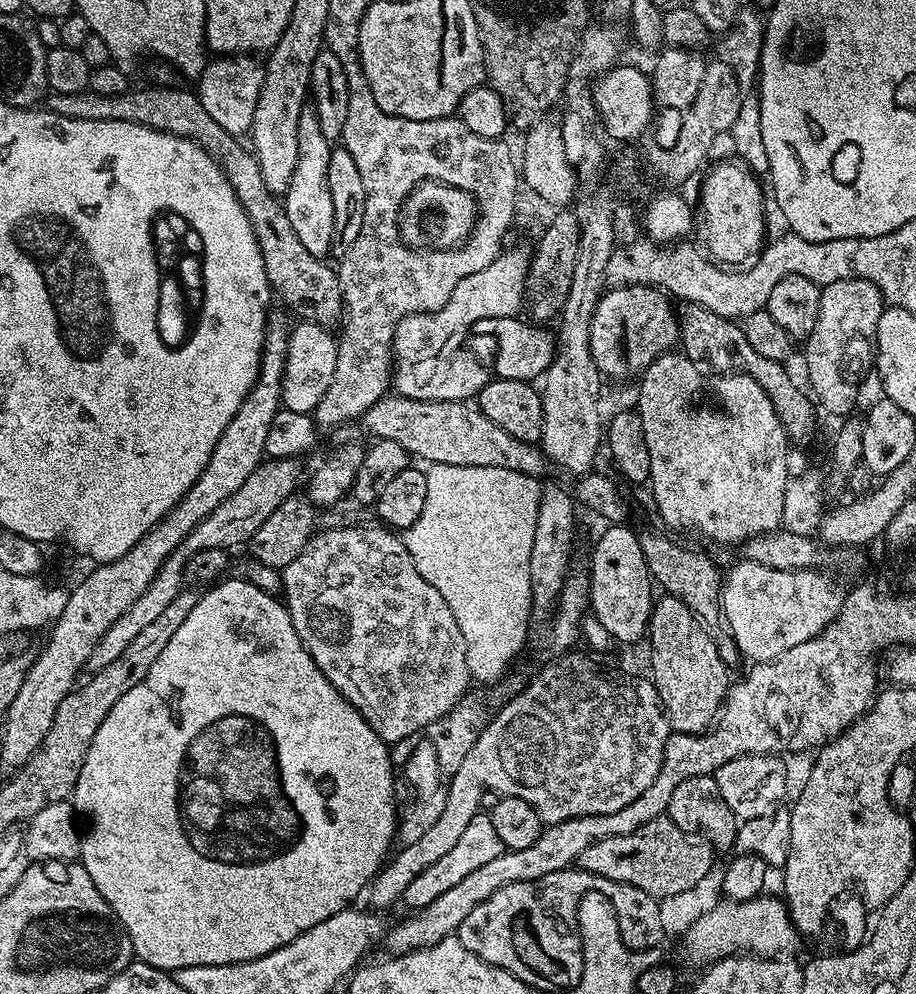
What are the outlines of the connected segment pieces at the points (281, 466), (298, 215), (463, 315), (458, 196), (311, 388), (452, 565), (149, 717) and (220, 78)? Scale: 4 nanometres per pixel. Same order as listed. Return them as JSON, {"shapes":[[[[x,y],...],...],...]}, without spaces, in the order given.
{"shapes":[[[[296,458],[265,459],[256,467],[254,474],[250,474],[250,478],[246,478],[246,482],[242,482],[242,486],[238,486],[238,490],[230,494],[230,498],[226,498],[226,502],[222,502],[218,510],[214,510],[214,514],[210,514],[197,528],[190,530],[190,534],[186,534],[182,543],[168,555],[168,561],[158,570],[154,582],[150,582],[142,598],[138,598],[138,602],[134,602],[134,606],[130,606],[130,610],[126,610],[126,614],[122,614],[122,618],[118,618],[118,622],[110,626],[110,630],[106,630],[106,634],[90,654],[86,665],[87,671],[94,673],[110,666],[110,662],[114,662],[114,658],[118,658],[118,654],[122,654],[122,650],[126,650],[126,646],[134,642],[137,634],[149,622],[155,622],[161,616],[162,610],[166,610],[166,606],[174,602],[174,598],[185,587],[186,562],[194,554],[198,554],[198,550],[214,550],[215,548],[233,550],[232,548],[238,547],[239,544],[247,545],[253,534],[266,522],[266,518],[270,518],[270,514],[274,514],[274,510],[278,510],[278,506],[282,506],[286,498],[294,495],[299,489],[296,488],[299,484],[301,487],[300,462]]],[[[305,106],[298,114],[298,163],[294,166],[294,175],[290,177],[290,186],[282,194],[282,203],[286,218],[290,218],[290,227],[298,234],[298,242],[310,250],[310,254],[324,258],[331,253],[334,238],[334,201],[330,199],[330,154],[333,141],[322,134],[315,107]]],[[[509,247],[486,270],[462,278],[450,294],[450,302],[437,312],[419,312],[402,318],[392,339],[391,387],[411,400],[471,401],[486,383],[480,368],[472,369],[472,360],[460,352],[464,339],[482,318],[516,316],[525,307],[524,284],[528,280],[529,253]]],[[[424,180],[404,200],[400,208],[400,239],[410,248],[455,248],[464,243],[476,225],[478,209],[476,199],[466,190],[443,184],[437,180]]],[[[300,322],[297,325],[297,328],[293,327],[288,334],[286,366],[280,398],[285,409],[306,415],[315,413],[318,402],[322,402],[334,378],[334,366],[338,366],[336,353],[338,340],[333,333],[332,336],[328,333],[331,331],[323,324]]],[[[434,464],[427,469],[427,474],[422,514],[418,514],[414,526],[403,529],[402,539],[410,558],[414,558],[418,574],[446,598],[446,606],[450,606],[454,622],[458,622],[458,630],[462,630],[462,638],[466,638],[466,666],[472,680],[481,680],[484,683],[481,685],[488,686],[509,671],[508,663],[528,640],[532,615],[530,550],[534,550],[542,484],[537,477],[498,466]]],[[[221,579],[211,585],[205,591],[208,593],[197,599],[194,610],[190,610],[190,614],[186,614],[186,622],[182,622],[182,626],[178,626],[174,638],[170,638],[170,643],[162,649],[162,654],[158,654],[158,662],[154,662],[154,666],[150,666],[150,674],[146,674],[146,678],[142,678],[142,682],[138,682],[138,686],[130,686],[130,690],[126,690],[126,694],[122,694],[122,698],[118,698],[118,702],[114,702],[110,714],[106,714],[106,718],[102,718],[102,726],[98,726],[98,734],[94,734],[94,742],[90,742],[90,750],[86,750],[86,762],[82,762],[82,774],[78,774],[74,793],[74,807],[77,813],[83,819],[85,816],[92,823],[88,832],[86,828],[80,841],[79,863],[83,864],[90,874],[90,878],[94,878],[94,886],[98,886],[98,894],[102,894],[102,898],[106,898],[106,902],[112,908],[112,913],[120,919],[120,924],[126,930],[132,943],[135,959],[173,974],[186,966],[226,966],[262,958],[266,954],[294,942],[294,938],[298,938],[298,934],[310,930],[310,926],[318,926],[318,922],[326,922],[326,918],[349,907],[355,901],[352,899],[363,888],[365,891],[371,885],[377,872],[384,867],[393,851],[392,844],[394,845],[396,840],[398,809],[394,775],[392,776],[392,760],[388,757],[389,745],[385,744],[383,738],[373,730],[370,722],[366,722],[366,718],[362,718],[359,710],[328,681],[326,674],[322,674],[322,670],[318,670],[314,658],[310,658],[310,654],[302,646],[302,638],[298,638],[298,630],[294,630],[294,622],[290,618],[287,607],[275,595],[264,593],[248,580],[228,579]]],[[[220,54],[209,59],[198,81],[198,95],[202,106],[206,106],[206,114],[210,114],[210,118],[214,118],[214,122],[218,122],[218,126],[222,126],[222,130],[230,135],[237,138],[247,137],[252,131],[258,94],[262,94],[263,77],[261,61],[251,55]]]]}

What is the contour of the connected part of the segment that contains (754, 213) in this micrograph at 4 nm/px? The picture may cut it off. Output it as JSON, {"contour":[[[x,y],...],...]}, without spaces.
{"contour":[[[739,161],[722,162],[716,165],[706,176],[700,188],[700,200],[694,214],[694,232],[702,240],[701,245],[717,263],[724,266],[740,266],[747,263],[764,246],[765,214],[764,190],[760,188],[757,175]]]}

